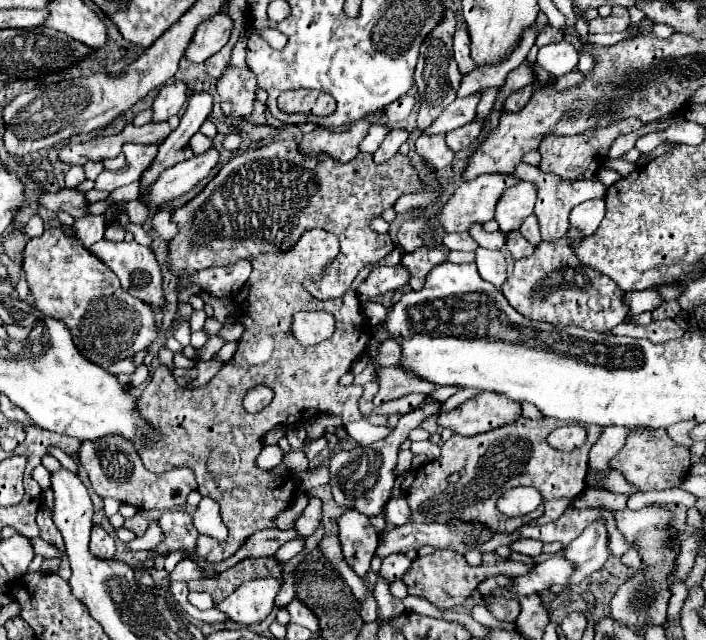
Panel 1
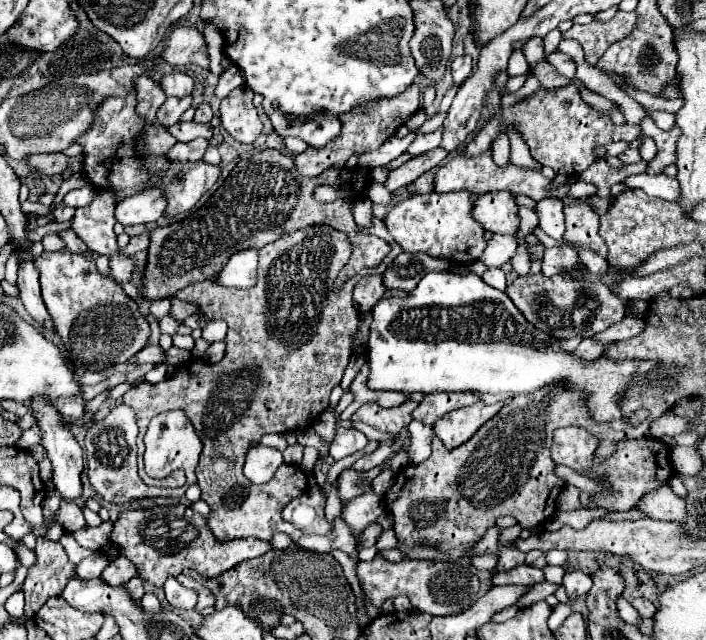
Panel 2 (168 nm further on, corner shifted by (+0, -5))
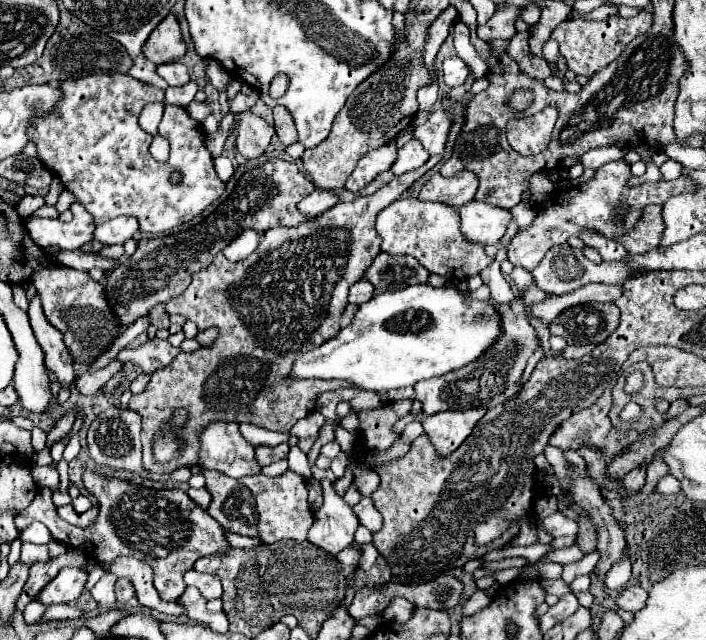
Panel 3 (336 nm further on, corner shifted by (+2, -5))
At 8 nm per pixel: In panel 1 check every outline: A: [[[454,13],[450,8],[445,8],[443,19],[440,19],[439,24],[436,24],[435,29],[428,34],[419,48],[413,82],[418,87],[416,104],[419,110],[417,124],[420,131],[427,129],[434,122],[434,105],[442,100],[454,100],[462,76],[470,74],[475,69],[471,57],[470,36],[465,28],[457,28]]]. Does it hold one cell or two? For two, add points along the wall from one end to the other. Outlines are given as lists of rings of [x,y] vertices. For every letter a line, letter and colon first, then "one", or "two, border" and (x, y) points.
A: two, border (457, 28), (452, 37), (452, 51), (455, 64), (462, 75)

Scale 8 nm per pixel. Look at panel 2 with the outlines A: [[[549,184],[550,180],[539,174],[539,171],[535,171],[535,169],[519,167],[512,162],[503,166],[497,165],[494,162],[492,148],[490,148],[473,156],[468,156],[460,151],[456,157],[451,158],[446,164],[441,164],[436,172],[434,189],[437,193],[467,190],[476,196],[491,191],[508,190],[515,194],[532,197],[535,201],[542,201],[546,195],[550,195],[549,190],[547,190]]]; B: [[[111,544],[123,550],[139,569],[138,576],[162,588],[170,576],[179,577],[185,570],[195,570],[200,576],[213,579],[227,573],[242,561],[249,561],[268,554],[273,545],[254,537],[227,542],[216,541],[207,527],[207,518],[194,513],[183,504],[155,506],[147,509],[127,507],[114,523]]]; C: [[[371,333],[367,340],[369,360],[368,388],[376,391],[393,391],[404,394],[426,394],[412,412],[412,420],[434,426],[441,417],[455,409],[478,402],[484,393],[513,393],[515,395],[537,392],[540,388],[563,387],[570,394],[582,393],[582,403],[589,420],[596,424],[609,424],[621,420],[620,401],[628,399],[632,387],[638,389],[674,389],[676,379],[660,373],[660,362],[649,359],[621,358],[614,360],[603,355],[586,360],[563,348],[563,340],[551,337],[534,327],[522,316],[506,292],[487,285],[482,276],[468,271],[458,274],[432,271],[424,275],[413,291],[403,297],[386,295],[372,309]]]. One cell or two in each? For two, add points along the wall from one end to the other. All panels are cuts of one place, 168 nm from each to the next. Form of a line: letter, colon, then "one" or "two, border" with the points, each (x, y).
A: one
B: one
C: two, border (426, 394), (430, 392), (457, 391), (477, 393), (480, 396)

